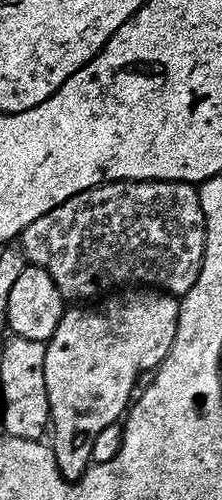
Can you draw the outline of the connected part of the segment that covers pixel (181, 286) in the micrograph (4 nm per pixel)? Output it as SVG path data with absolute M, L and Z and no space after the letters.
M156 180L102 182L100 186L92 186L90 190L84 190L75 196L71 196L63 204L51 208L51 212L39 216L39 220L27 224L27 228L23 228L19 235L19 245L21 251L25 254L26 263L46 270L51 276L51 280L55 280L62 299L65 300L93 297L93 299L96 299L114 288L125 288L130 284L148 284L150 287L164 290L166 294L184 296L195 284L205 255L205 213L201 207L201 195L198 187L192 182L158 182Z

